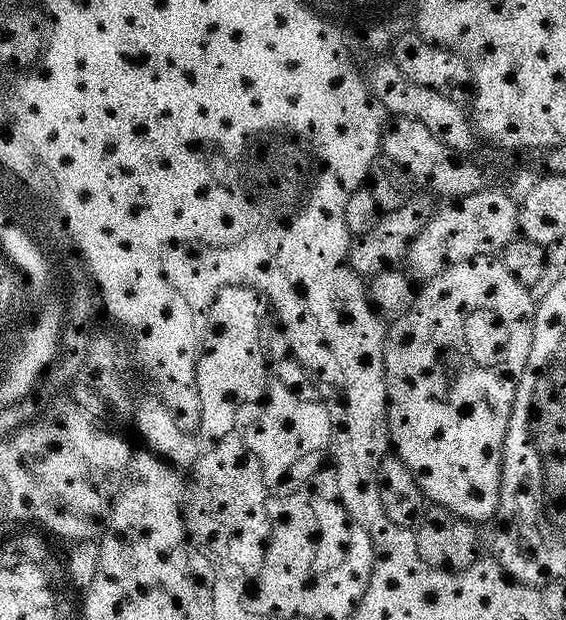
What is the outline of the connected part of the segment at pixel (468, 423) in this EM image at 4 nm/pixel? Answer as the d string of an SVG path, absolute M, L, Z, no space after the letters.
M477 256L471 262L462 262L461 264L453 264L449 268L445 268L445 272L437 272L437 276L426 279L418 287L413 304L409 308L409 312L405 312L405 316L401 316L395 322L387 326L387 339L385 340L385 348L383 355L385 356L385 384L387 385L387 433L389 435L389 446L393 451L394 457L401 460L401 464L405 464L405 468L409 468L409 472L413 472L413 480L417 480L417 488L421 488L424 499L428 503L436 506L444 506L447 510L453 511L457 516L461 516L467 522L482 524L490 518L494 519L499 512L499 493L501 492L501 480L503 479L503 449L505 448L505 432L509 428L509 416L513 408L513 400L517 392L517 384L521 380L521 372L525 372L525 364L529 360L529 348L533 348L533 328L535 327L535 308L536 299L531 299L532 291L525 285L521 284L521 280L513 277L513 272L509 272L509 268L505 268L502 257Z

